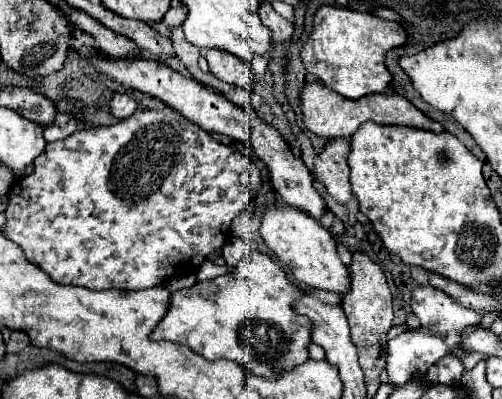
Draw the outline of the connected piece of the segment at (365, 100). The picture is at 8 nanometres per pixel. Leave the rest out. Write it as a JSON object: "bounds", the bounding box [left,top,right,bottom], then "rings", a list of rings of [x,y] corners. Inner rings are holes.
{"bounds":[302,83,446,139],"rings":[[[312,83],[312,85],[304,87],[304,91],[302,91],[302,113],[304,113],[306,127],[310,131],[314,131],[316,135],[326,137],[326,139],[352,137],[356,133],[356,129],[366,121],[374,121],[380,125],[408,125],[408,127],[416,127],[416,129],[432,131],[432,133],[446,131],[444,125],[428,119],[406,97],[402,97],[398,93],[372,93],[372,95],[358,99],[358,101],[350,101],[350,99],[340,97],[336,91],[328,89],[322,83]]]}

